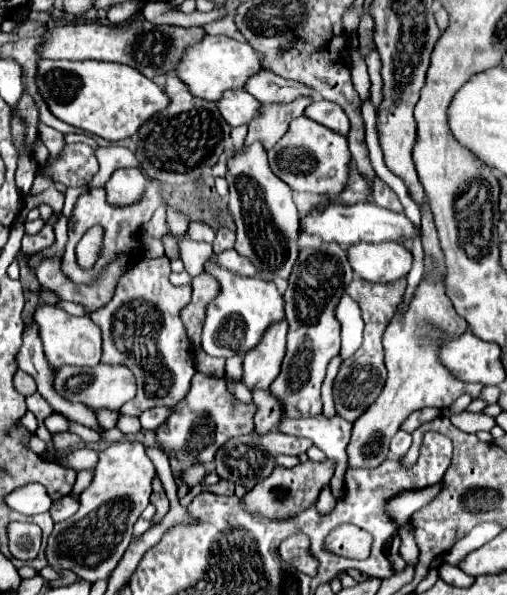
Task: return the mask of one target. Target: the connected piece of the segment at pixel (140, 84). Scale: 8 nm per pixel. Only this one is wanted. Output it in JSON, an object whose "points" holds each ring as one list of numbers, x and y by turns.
{"points":[[39,60,37,88,55,118,111,142,131,138,141,122,163,110,169,102,163,88,131,66,113,62]]}

